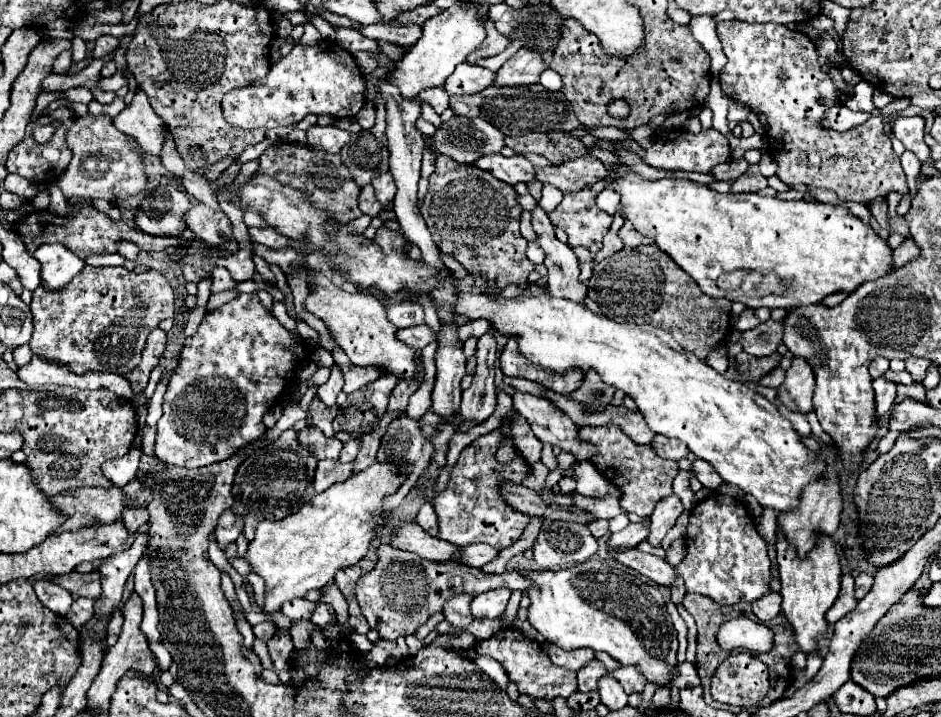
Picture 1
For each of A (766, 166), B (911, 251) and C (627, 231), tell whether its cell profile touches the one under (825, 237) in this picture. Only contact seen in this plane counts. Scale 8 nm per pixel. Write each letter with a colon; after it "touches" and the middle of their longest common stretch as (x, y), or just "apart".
A: apart
B: touches (893, 259)
C: touches (638, 230)

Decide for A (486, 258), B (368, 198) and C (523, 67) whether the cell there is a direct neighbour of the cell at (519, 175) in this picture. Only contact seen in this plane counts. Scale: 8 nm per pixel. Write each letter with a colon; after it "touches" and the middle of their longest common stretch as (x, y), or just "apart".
A: touches (492, 175)
B: apart
C: apart

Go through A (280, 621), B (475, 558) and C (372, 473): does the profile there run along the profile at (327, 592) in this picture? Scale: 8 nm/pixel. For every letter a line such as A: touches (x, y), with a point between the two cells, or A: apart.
A: apart
B: apart
C: touches (326, 584)

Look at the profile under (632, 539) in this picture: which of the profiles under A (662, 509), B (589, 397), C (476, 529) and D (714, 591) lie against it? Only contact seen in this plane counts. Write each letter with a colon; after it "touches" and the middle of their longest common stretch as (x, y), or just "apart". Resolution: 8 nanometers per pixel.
A: touches (649, 528)
B: apart
C: apart
D: apart

